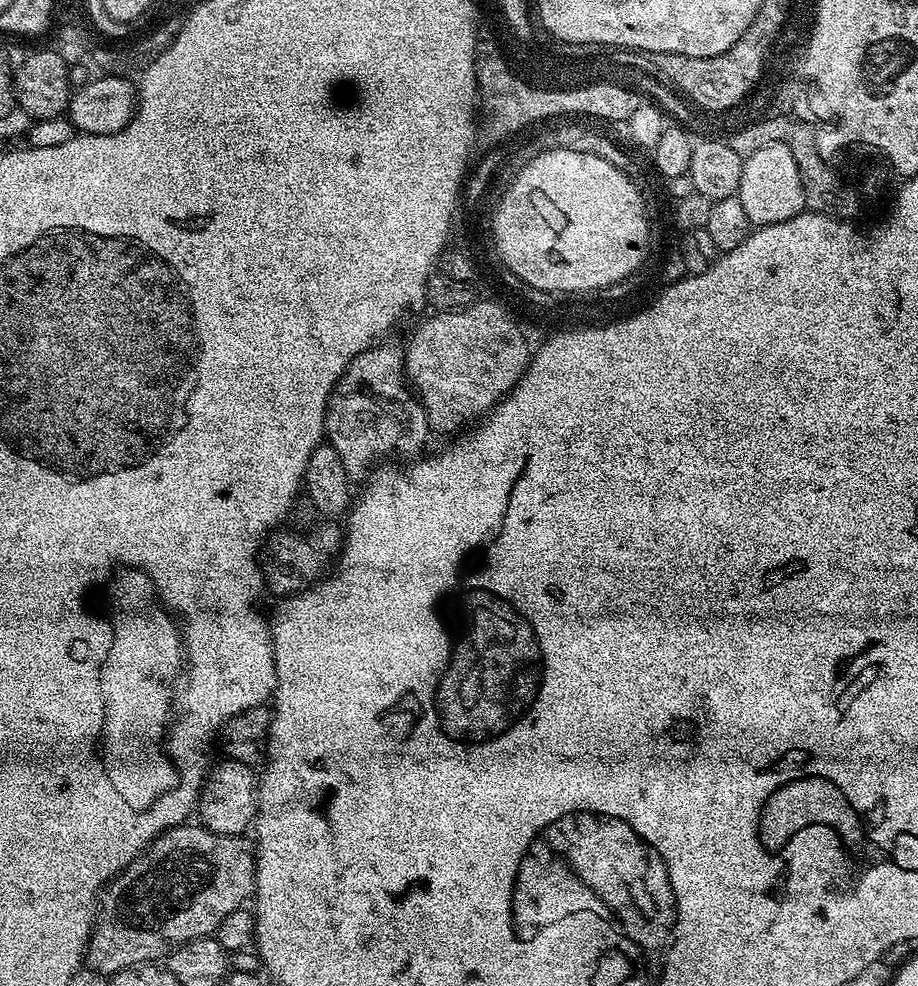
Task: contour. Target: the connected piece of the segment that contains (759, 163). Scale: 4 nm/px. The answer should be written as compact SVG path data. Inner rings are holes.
M778 139L744 157L738 195L749 225L756 228L786 222L805 211L802 174L798 174L798 162L794 162L794 154L790 154L788 143Z

